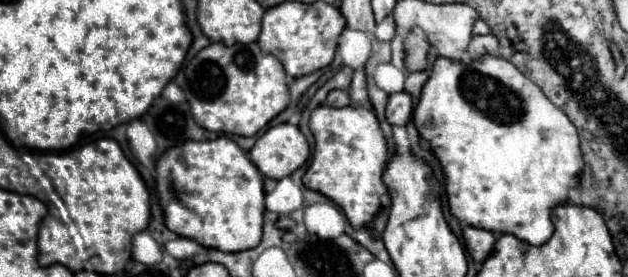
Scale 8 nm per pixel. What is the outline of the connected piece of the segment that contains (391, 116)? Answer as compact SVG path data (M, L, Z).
M405 91L389 95L389 103L387 103L387 121L389 121L389 125L403 127L411 119L411 111L413 111L413 101Z

